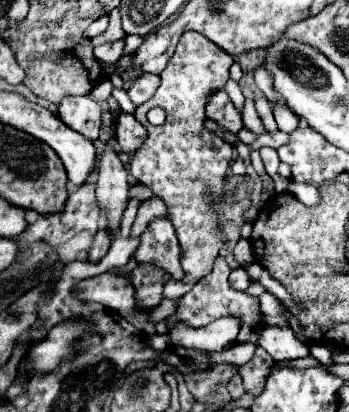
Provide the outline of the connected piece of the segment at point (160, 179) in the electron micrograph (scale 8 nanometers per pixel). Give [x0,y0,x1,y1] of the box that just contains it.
[129,31,233,299]

